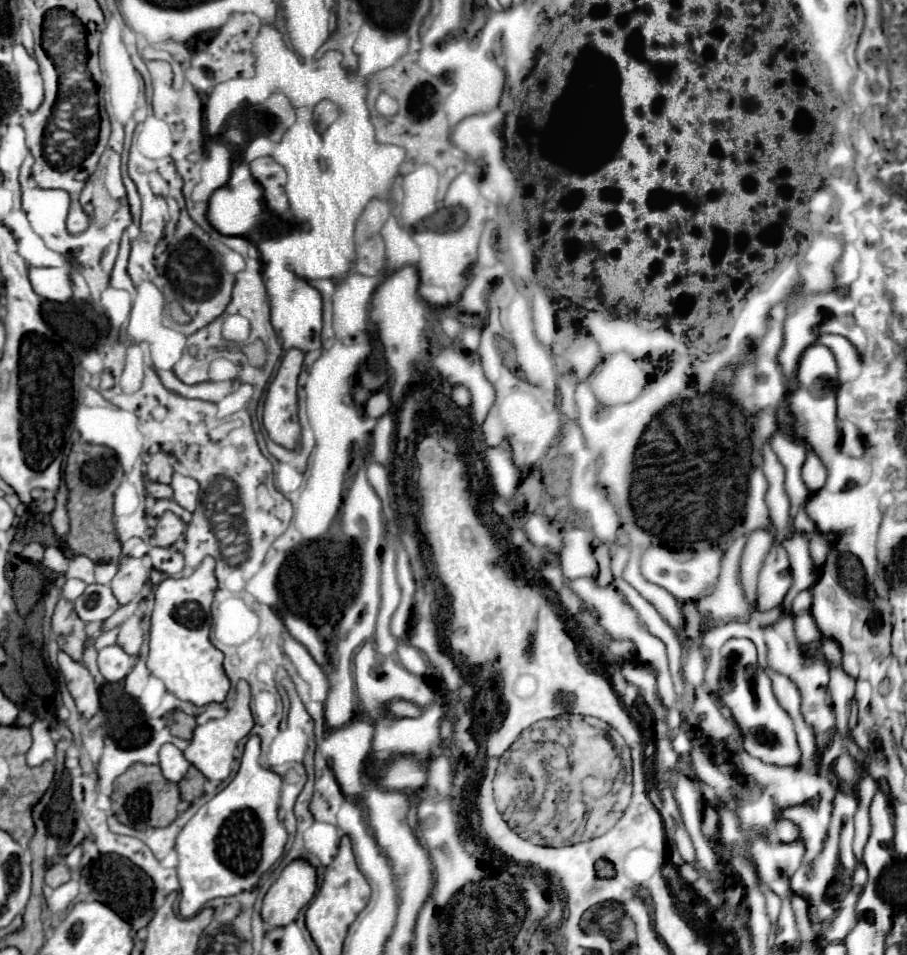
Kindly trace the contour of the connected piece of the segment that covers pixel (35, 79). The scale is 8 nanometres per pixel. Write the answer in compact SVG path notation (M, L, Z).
M14 43L12 47L14 63L18 67L18 83L20 83L20 97L26 109L34 111L42 103L42 77L38 71L38 63L34 57L24 49L22 43Z

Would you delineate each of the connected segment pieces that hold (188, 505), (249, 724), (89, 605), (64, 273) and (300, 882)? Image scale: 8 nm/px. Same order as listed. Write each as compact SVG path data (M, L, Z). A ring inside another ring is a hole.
M174 473L170 487L174 489L174 501L184 507L186 511L194 513L198 505L198 481L192 477L186 477L182 473Z
M240 681L236 685L236 705L228 709L224 719L210 719L206 725L198 725L194 729L194 737L190 745L184 749L184 757L210 781L224 781L230 775L230 765L234 761L234 749L238 747L238 741L250 733L254 727L254 719L250 713L250 685L246 681Z
M88 585L86 591L74 601L74 611L84 623L104 621L118 609L118 601L108 585Z
M66 263L64 267L58 269L30 269L30 283L34 287L34 291L50 301L58 301L58 303L66 303L72 297L72 289L70 289L70 263Z
M292 861L284 867L276 883L268 889L262 903L262 919L266 925L282 927L296 919L300 909L314 897L316 871L304 861Z

